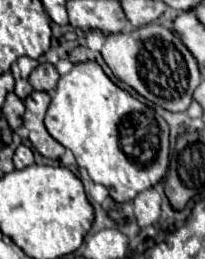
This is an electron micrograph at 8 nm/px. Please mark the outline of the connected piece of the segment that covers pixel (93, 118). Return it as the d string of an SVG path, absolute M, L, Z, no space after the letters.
M96 61L78 63L72 67L70 73L60 77L44 125L60 145L64 145L74 153L76 165L80 169L86 169L94 183L104 185L116 203L132 201L138 193L154 187L166 175L168 153L170 153L168 131L162 131L158 127L154 119L154 111L150 107L134 99L128 91L114 85Z

